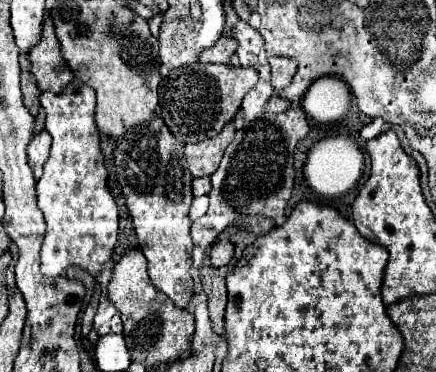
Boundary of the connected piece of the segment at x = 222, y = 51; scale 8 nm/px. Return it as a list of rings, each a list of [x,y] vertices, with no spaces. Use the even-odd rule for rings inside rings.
[[[222,36],[212,48],[204,50],[200,54],[200,62],[212,62],[212,64],[228,64],[230,56],[236,52],[238,42],[234,38],[226,38]]]

